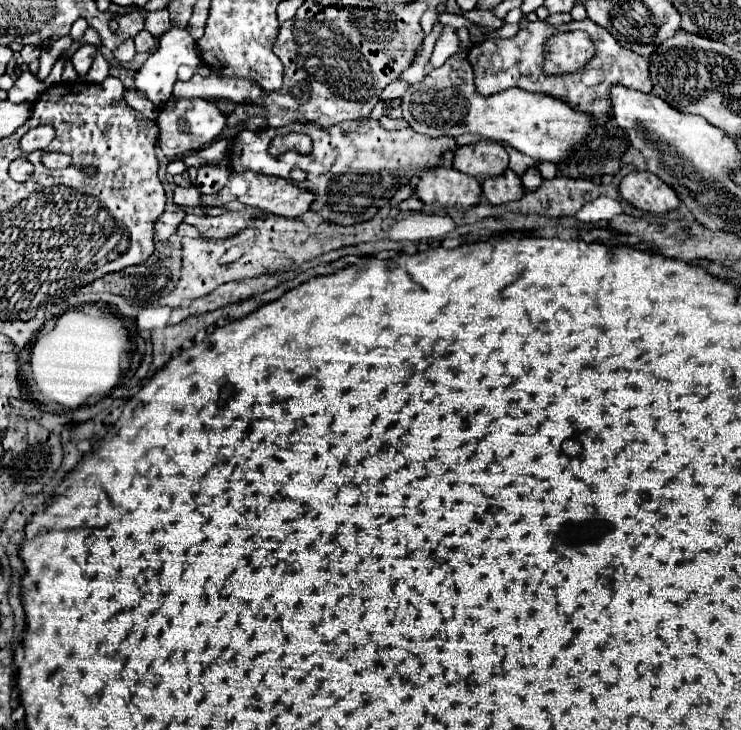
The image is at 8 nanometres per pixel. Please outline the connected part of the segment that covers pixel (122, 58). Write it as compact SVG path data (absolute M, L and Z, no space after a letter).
M123 42L117 50L113 50L113 56L119 62L131 62L133 56L135 56L135 44L133 42Z

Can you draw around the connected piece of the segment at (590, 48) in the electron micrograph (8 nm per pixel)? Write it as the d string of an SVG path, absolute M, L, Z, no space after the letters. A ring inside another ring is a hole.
M581 30L559 32L545 42L545 60L541 70L543 74L571 74L587 66L593 56L595 46L589 34Z

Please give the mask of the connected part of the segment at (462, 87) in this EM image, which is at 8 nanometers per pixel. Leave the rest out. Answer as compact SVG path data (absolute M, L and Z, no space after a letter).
M457 52L451 58L447 58L447 62L441 68L431 70L421 82L411 84L405 90L405 94L401 96L401 110L403 110L403 118L409 122L409 126L423 136L441 138L441 136L461 136L465 132L473 132L473 134L481 134L483 138L489 138L489 140L505 140L519 152L531 156L535 162L549 160L549 162L557 164L557 162L571 160L575 150L583 144L583 138L591 130L591 116L587 116L583 112L579 114L579 110L571 108L567 102L555 100L547 94L525 92L521 88L507 88L493 96L481 96L475 90L473 68L463 52Z

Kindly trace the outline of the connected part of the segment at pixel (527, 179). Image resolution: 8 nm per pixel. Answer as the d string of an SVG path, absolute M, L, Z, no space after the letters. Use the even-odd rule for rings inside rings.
M531 166L531 168L523 174L521 180L523 180L523 186L525 186L527 190L537 190L537 188L541 186L541 182L543 182L543 178L541 178L537 166Z

